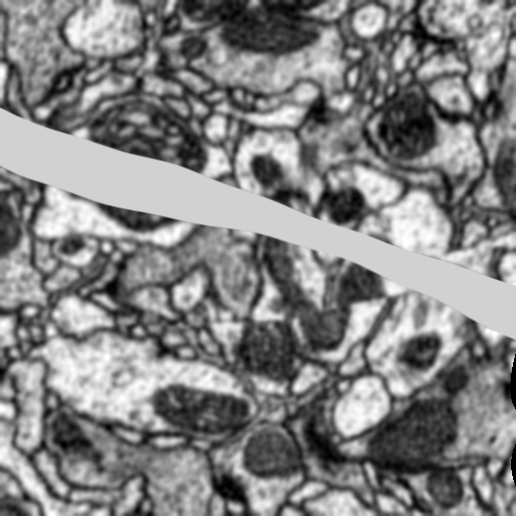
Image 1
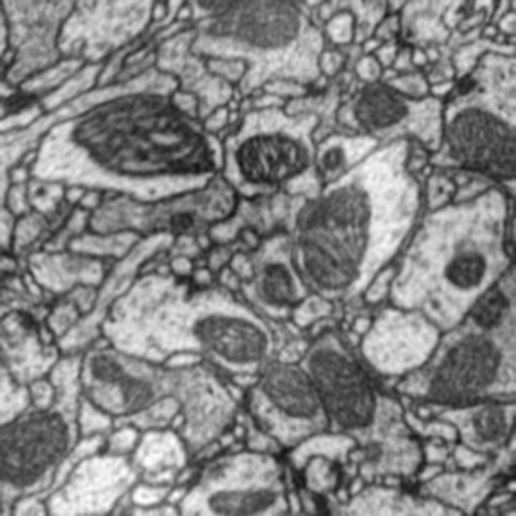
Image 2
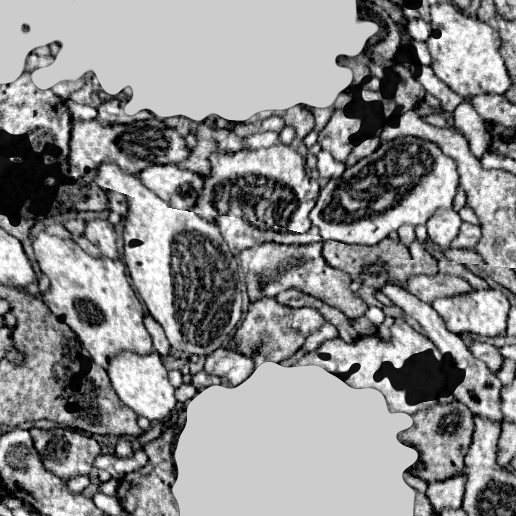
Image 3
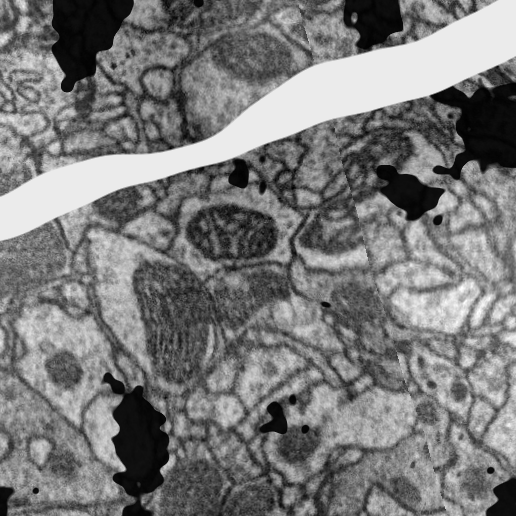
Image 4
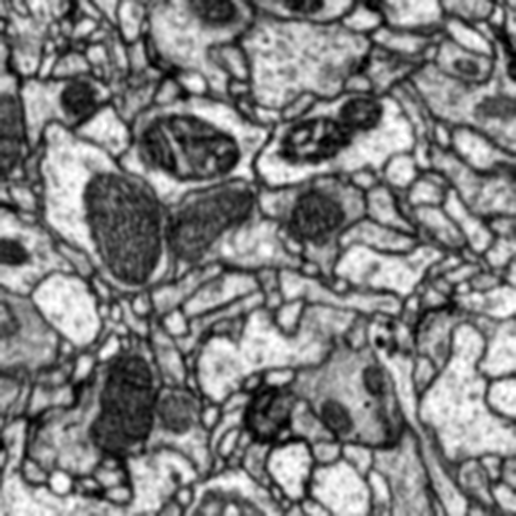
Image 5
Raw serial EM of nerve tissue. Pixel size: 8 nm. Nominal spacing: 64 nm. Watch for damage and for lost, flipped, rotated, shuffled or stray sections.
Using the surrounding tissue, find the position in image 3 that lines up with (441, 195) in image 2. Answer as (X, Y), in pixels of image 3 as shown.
(102, 244)

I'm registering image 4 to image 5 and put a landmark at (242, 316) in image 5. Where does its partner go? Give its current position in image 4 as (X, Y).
(307, 392)

